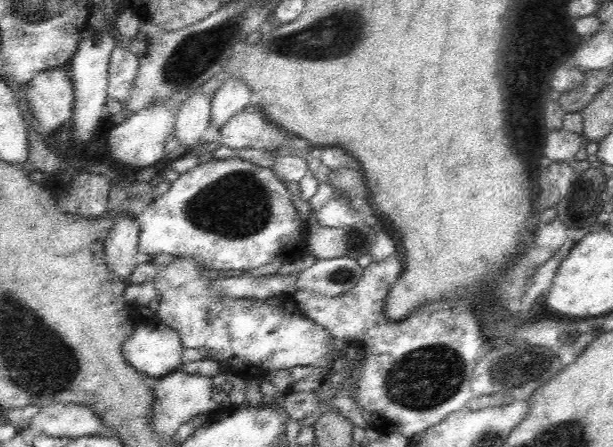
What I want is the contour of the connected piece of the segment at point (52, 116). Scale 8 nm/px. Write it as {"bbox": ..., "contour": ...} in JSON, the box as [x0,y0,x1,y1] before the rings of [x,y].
{"bbox":[24,68,75,133],"contour":[[[66,68],[40,72],[24,88],[31,112],[30,122],[40,133],[56,132],[73,116],[75,97]]]}

